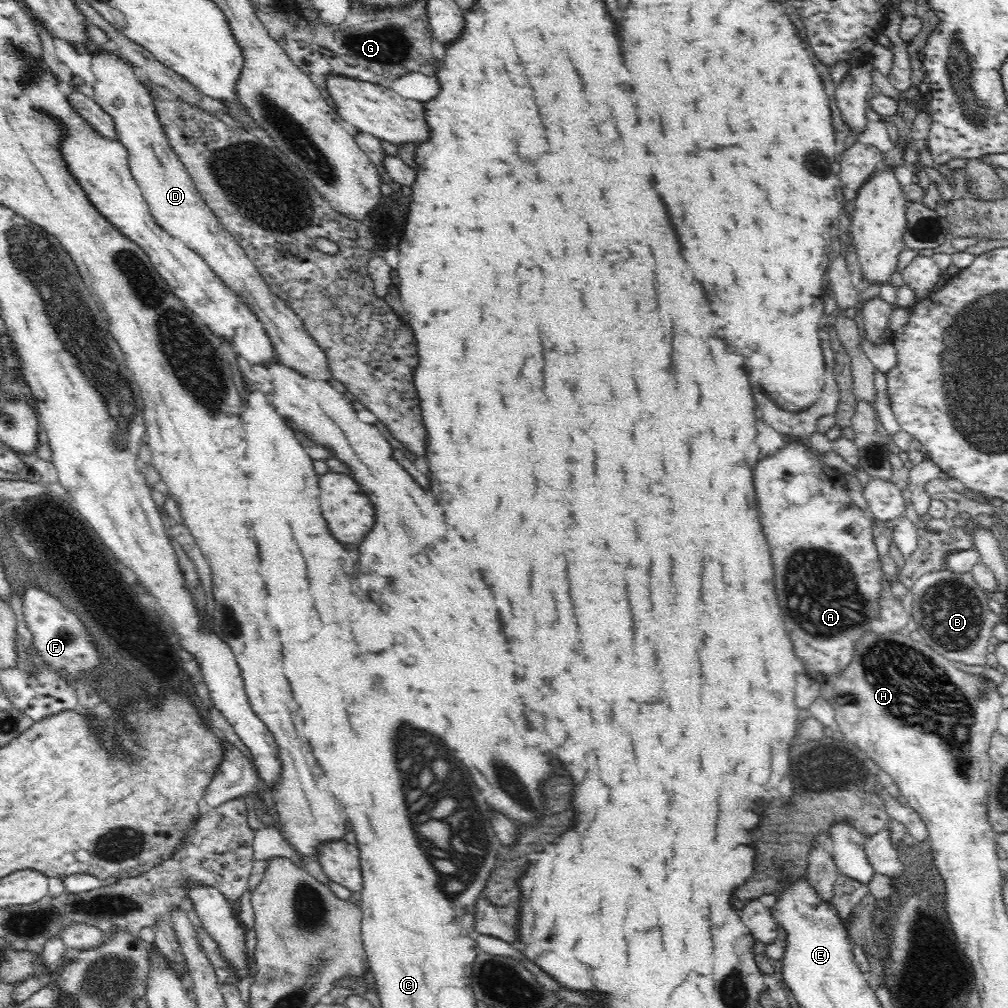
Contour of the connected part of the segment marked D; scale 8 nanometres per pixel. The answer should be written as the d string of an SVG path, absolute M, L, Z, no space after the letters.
M100 47L92 51L92 72L95 74L95 82L89 90L93 99L102 107L102 110L112 117L115 124L115 139L120 141L129 155L129 167L135 181L138 183L150 212L155 221L170 236L186 243L194 249L210 266L211 269L231 288L235 290L250 306L255 315L263 322L269 334L274 349L278 352L280 363L291 370L299 372L302 376L311 376L311 379L319 380L323 384L330 384L336 377L332 375L330 361L324 351L319 348L318 343L308 334L303 320L276 296L263 279L260 271L239 245L239 242L224 228L206 202L201 197L194 181L190 178L184 163L176 155L167 134L165 127L160 122L157 108L155 108L155 97L152 89L142 81L136 68L129 63L129 60L119 55L119 51L112 51Z

